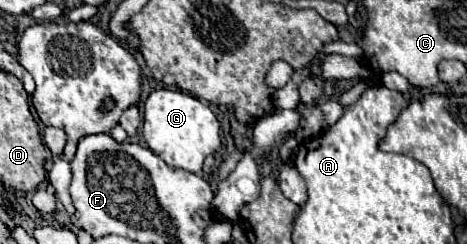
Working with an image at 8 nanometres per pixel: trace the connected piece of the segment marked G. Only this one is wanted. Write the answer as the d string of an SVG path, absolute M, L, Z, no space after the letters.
M157 89L145 101L143 139L169 167L189 173L201 173L205 157L213 155L221 147L219 121L213 111L197 97L171 89Z

